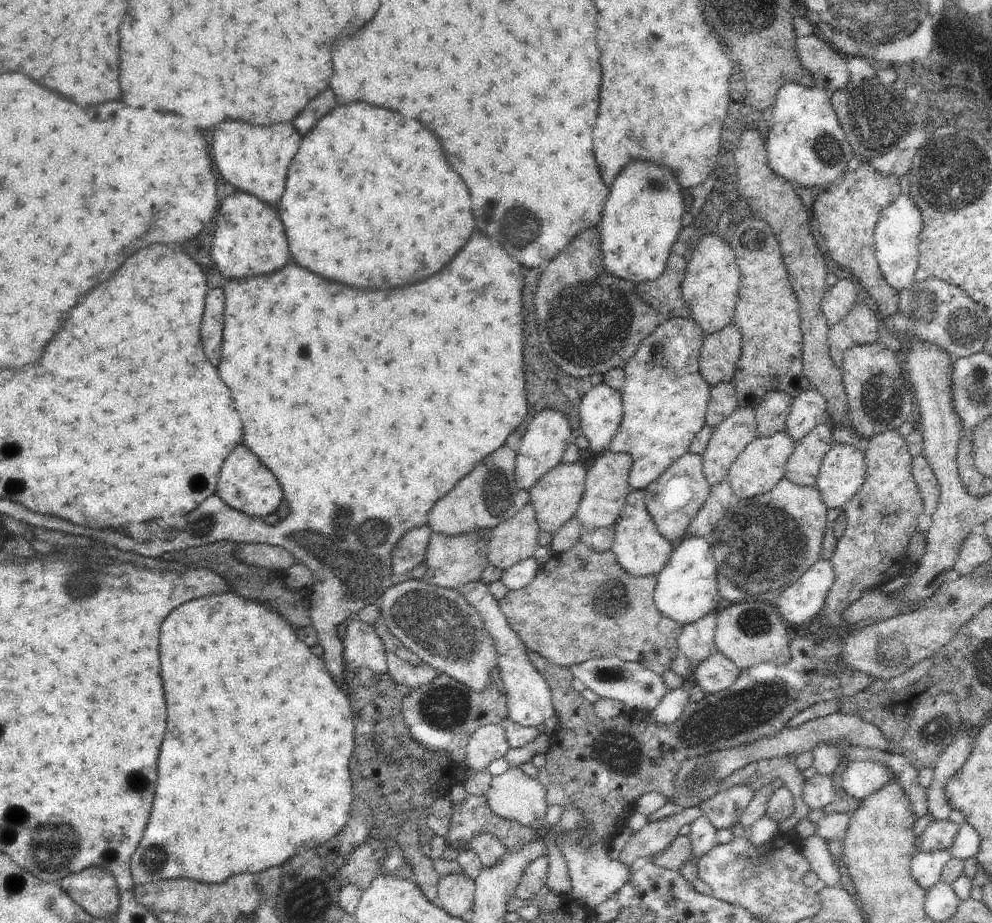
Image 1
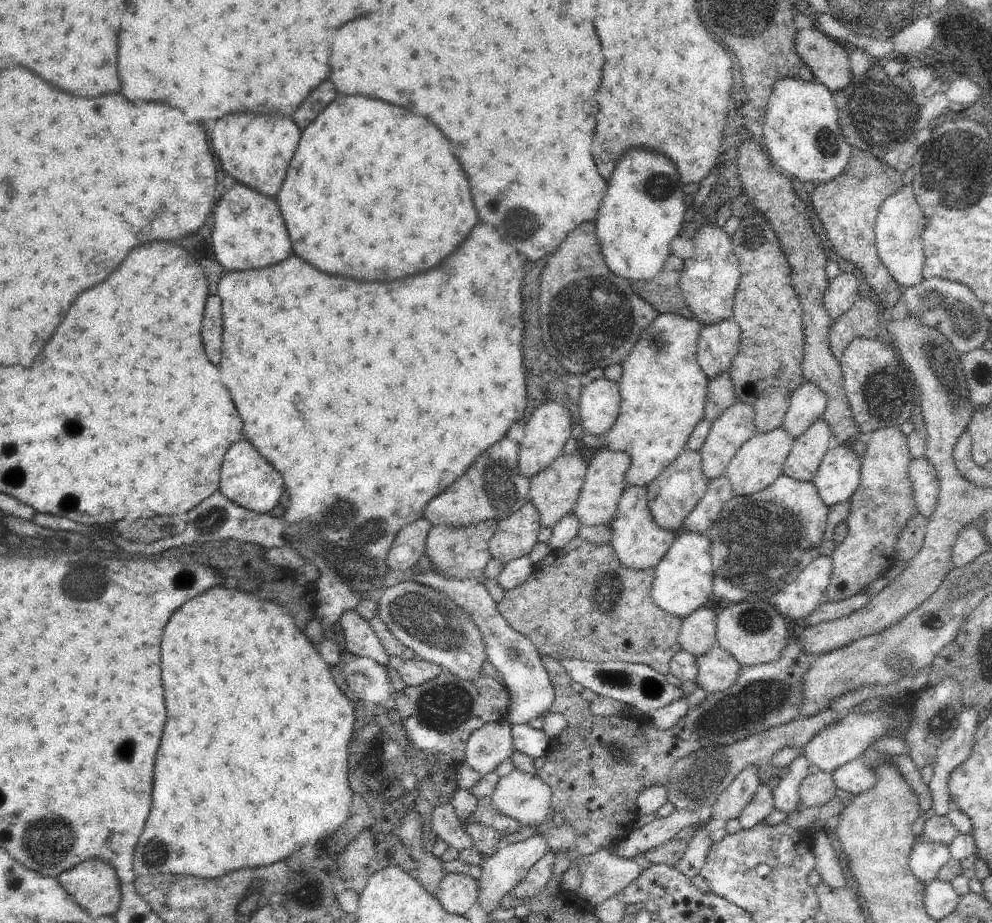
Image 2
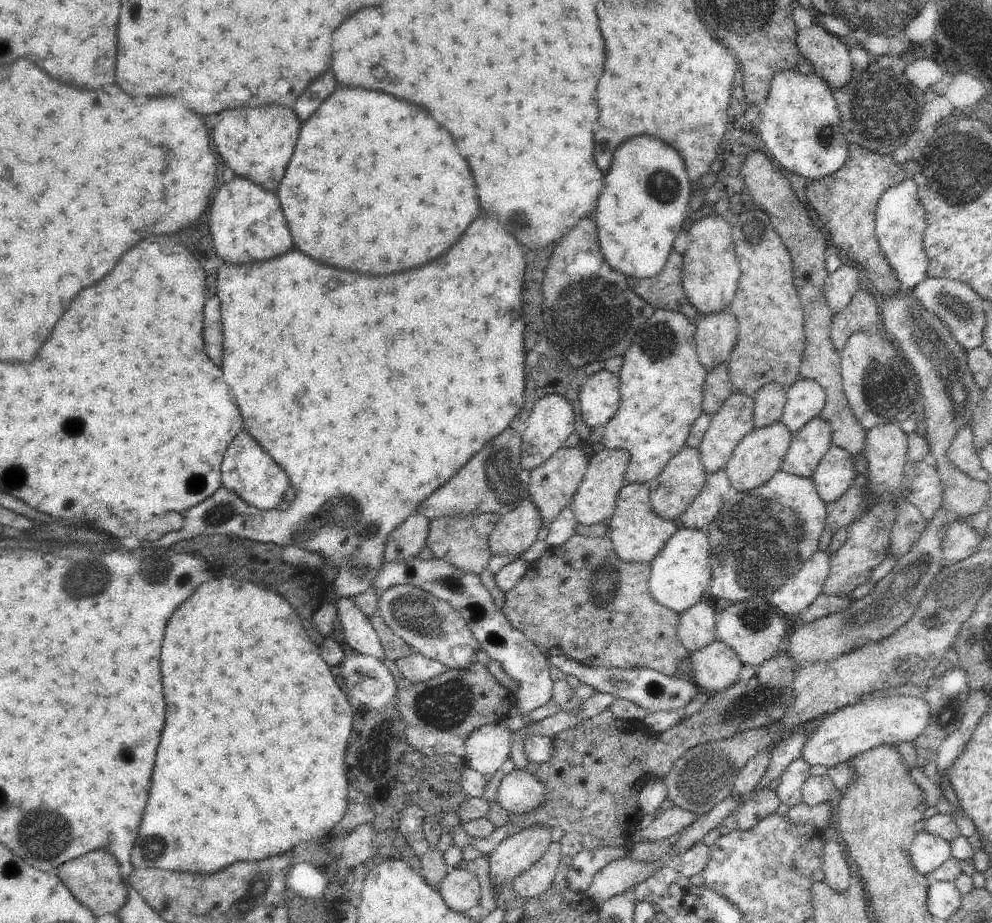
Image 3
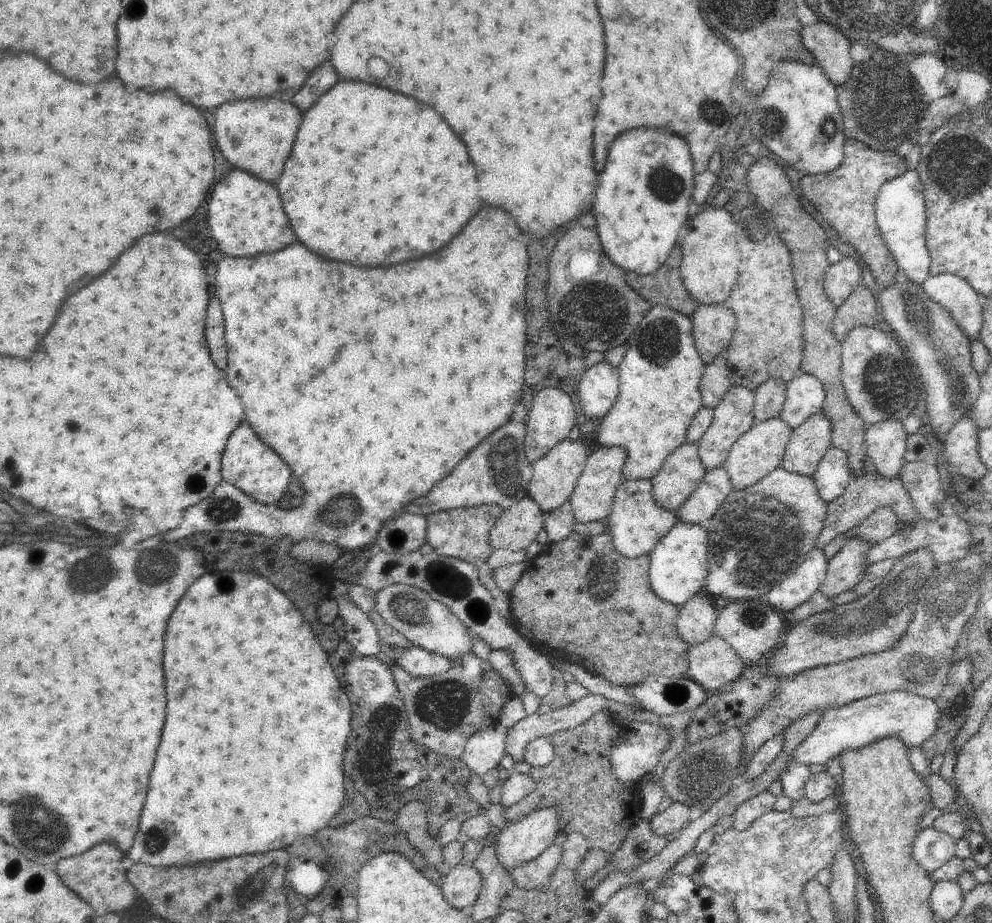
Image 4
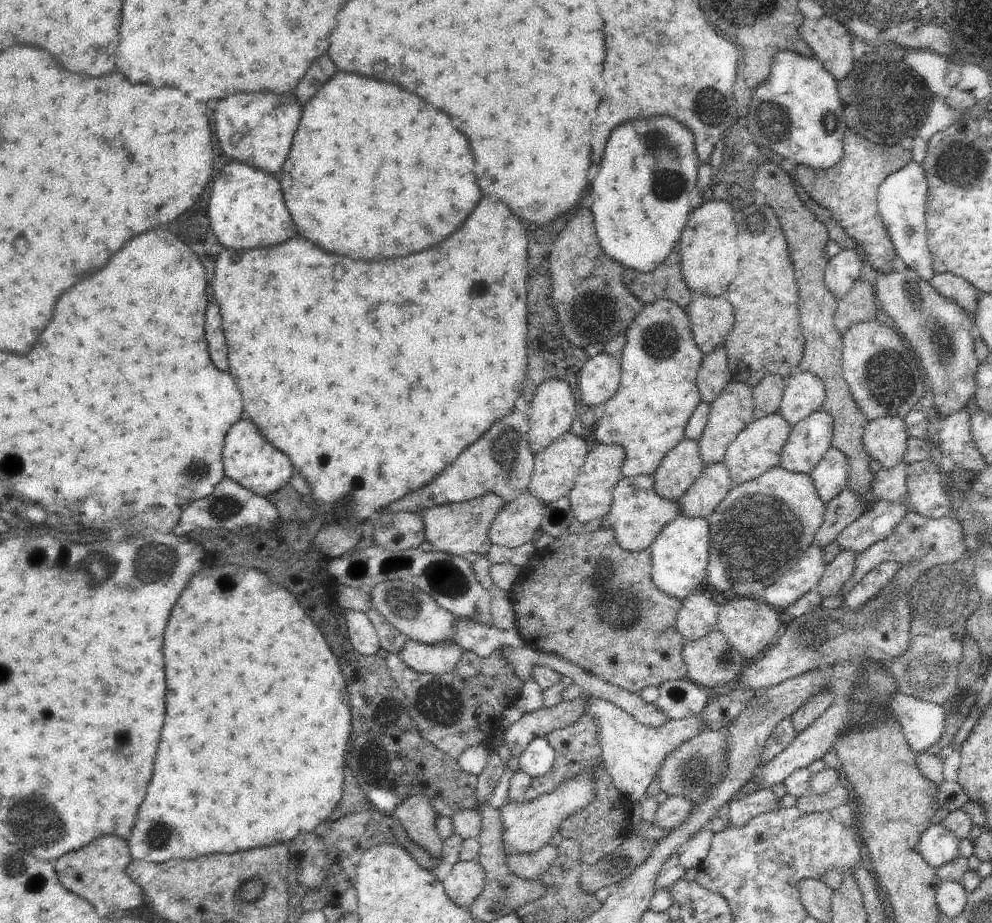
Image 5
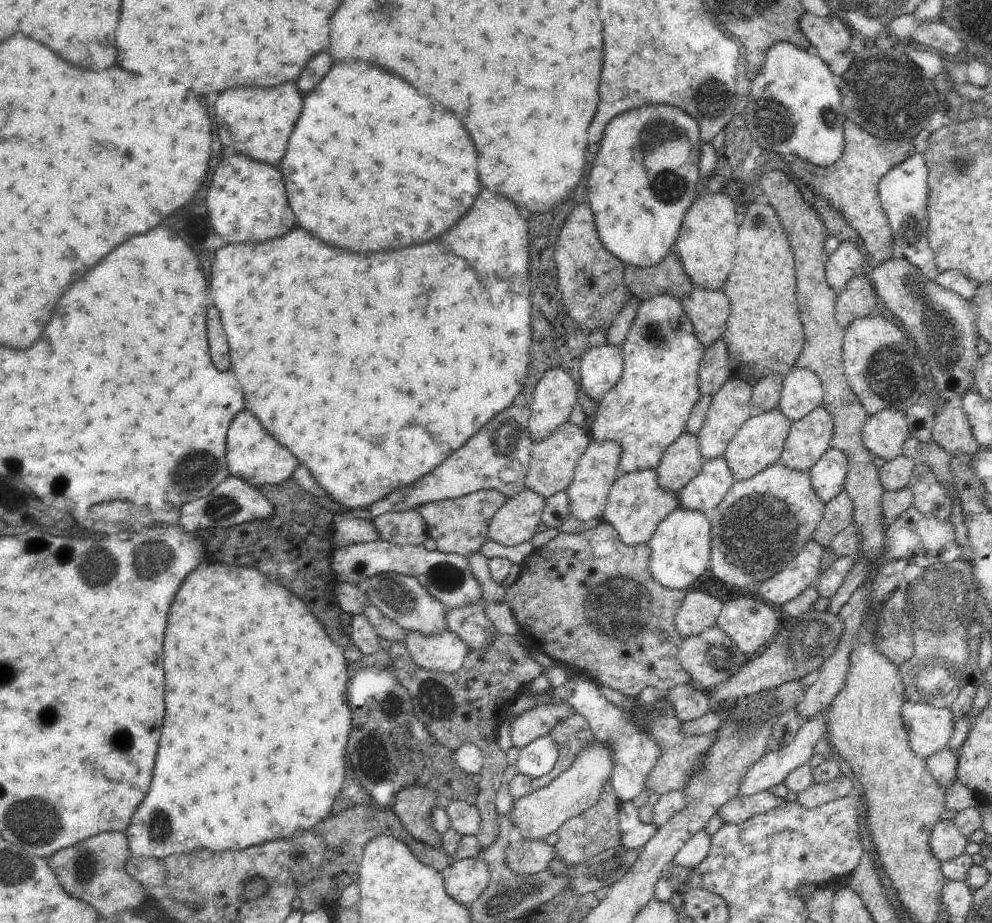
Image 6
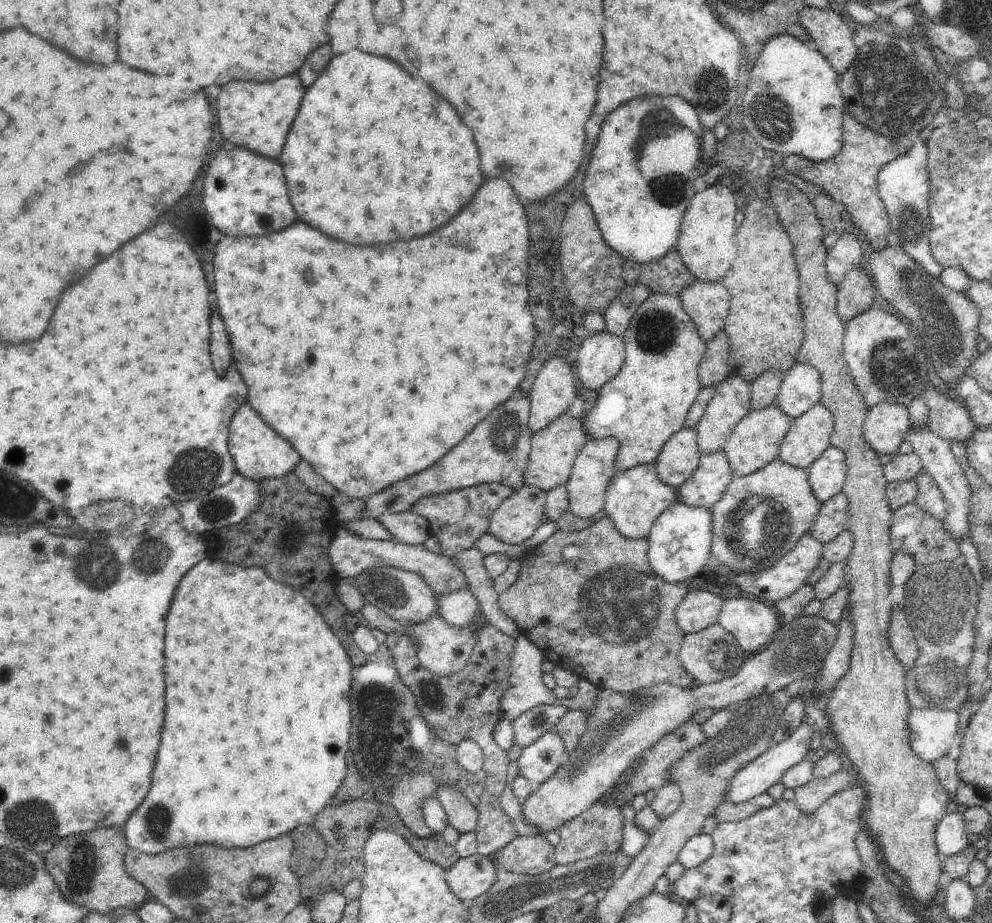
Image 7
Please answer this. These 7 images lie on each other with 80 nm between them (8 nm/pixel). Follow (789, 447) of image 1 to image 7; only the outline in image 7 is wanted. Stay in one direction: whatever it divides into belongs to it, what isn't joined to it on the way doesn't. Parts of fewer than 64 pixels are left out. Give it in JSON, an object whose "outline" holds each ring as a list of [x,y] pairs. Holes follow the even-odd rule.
{"outline":[[[774,404],[759,411],[751,411],[742,417],[723,446],[736,478],[751,475],[777,458],[793,420]]]}

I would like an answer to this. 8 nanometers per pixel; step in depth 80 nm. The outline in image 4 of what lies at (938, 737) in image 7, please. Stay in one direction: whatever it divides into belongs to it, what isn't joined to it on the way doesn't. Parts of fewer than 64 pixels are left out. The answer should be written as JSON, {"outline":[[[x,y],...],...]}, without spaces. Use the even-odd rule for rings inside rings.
{"outline":[[[904,691],[877,693],[870,697],[856,700],[856,702],[851,704],[846,704],[839,708],[830,708],[826,711],[816,728],[808,734],[808,738],[802,740],[802,744],[794,750],[792,760],[790,760],[788,766],[792,766],[792,764],[804,764],[806,766],[811,764],[826,765],[828,760],[836,758],[836,756],[840,757],[844,750],[860,750],[860,748],[864,748],[864,746],[868,746],[868,744],[888,736],[898,736],[898,738],[902,738],[902,742],[906,744],[906,747],[916,748],[922,746],[928,738],[932,738],[932,734],[938,728],[938,720],[940,720],[940,710],[938,710],[938,704],[936,704],[934,699]]]}

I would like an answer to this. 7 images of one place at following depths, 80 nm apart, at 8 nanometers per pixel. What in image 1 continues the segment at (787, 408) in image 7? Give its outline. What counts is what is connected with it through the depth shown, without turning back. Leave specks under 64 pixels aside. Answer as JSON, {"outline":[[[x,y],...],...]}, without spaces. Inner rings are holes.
{"outline":[[[810,388],[794,398],[791,413],[785,422],[785,431],[798,442],[815,426],[824,422],[827,400],[818,389]]]}

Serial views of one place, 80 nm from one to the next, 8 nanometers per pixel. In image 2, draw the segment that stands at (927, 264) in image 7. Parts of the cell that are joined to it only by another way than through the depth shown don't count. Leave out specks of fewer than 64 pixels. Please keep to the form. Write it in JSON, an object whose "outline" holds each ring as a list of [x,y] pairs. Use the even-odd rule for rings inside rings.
{"outline":[[[910,185],[903,186],[882,203],[875,224],[877,255],[886,270],[889,270],[890,276],[904,289],[923,281],[925,254],[922,230],[924,230],[924,216]]]}

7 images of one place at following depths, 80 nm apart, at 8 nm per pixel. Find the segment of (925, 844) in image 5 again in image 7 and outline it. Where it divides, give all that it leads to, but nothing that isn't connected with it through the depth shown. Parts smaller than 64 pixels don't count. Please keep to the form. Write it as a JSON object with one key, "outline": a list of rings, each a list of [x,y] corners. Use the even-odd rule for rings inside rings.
{"outline":[[[961,813],[944,815],[935,830],[935,843],[942,858],[954,856],[970,846]]]}

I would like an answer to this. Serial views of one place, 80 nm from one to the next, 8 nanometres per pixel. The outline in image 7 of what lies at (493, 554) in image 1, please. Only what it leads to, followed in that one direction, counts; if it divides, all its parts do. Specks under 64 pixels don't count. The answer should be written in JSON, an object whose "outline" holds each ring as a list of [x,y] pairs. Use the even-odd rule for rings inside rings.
{"outline":[[[524,485],[494,511],[490,519],[489,533],[508,544],[523,543],[543,523],[546,501],[547,494],[544,491]]]}

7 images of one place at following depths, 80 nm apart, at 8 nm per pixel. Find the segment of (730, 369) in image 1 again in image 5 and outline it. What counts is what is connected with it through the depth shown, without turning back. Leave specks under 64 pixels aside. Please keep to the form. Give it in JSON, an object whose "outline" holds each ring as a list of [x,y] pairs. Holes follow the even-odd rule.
{"outline":[[[695,295],[684,310],[692,321],[695,343],[705,357],[725,344],[734,324],[734,308],[725,296]]]}

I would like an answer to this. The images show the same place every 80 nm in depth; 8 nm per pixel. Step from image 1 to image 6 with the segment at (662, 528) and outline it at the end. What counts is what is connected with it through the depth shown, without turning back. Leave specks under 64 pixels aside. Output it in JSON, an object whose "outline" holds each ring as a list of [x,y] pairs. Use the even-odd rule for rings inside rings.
{"outline":[[[684,431],[662,455],[657,468],[658,486],[678,495],[698,476],[705,461],[699,451],[698,437]]]}

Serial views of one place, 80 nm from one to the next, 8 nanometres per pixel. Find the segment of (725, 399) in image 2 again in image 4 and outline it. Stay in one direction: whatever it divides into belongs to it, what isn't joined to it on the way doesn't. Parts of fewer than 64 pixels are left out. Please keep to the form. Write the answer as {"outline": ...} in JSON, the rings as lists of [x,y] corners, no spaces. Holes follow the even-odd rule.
{"outline":[[[725,354],[718,355],[711,363],[705,365],[699,386],[704,406],[715,409],[728,392],[732,386],[730,369]]]}

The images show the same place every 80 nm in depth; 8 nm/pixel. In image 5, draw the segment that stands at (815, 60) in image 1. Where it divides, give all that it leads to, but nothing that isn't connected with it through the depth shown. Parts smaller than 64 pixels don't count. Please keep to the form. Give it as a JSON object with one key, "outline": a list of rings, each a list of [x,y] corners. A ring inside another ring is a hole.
{"outline":[[[826,15],[814,20],[803,19],[799,33],[813,50],[814,58],[825,66],[825,69],[830,72],[837,82],[844,80],[852,72],[855,63],[851,49],[854,34],[840,20],[826,17]]]}

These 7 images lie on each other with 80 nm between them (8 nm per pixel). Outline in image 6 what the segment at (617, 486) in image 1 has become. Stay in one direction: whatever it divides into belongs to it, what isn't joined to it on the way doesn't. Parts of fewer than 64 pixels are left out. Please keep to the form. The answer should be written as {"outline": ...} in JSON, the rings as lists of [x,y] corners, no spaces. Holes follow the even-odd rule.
{"outline":[[[620,441],[590,442],[586,452],[580,457],[572,484],[566,492],[571,514],[581,521],[589,521],[598,517],[602,519],[607,509],[610,489],[618,478],[618,465],[622,458],[623,446]]]}

